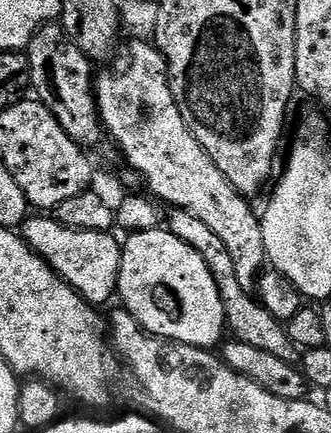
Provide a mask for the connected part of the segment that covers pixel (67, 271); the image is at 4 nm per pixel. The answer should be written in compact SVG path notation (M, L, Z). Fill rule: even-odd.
M35 216L29 217L22 227L22 237L65 282L77 290L87 302L101 304L108 297L117 293L118 287L116 281L120 275L120 252L121 243L112 239L111 233L99 234L89 230L72 230L68 226L62 226L52 216Z

